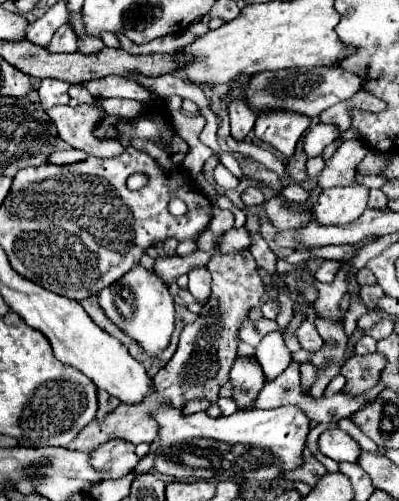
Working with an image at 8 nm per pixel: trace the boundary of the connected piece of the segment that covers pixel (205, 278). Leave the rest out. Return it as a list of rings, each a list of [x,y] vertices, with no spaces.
[[[206,268],[192,270],[188,276],[190,276],[190,292],[192,292],[192,296],[198,300],[198,304],[206,304],[210,294],[212,294],[212,290],[210,290],[212,276],[208,274]]]

